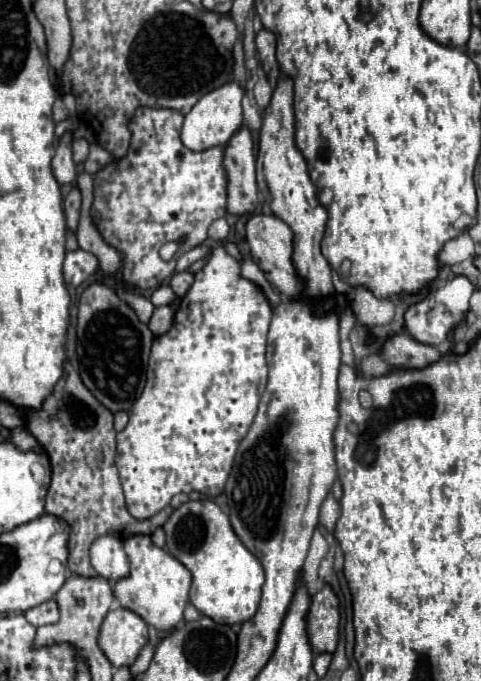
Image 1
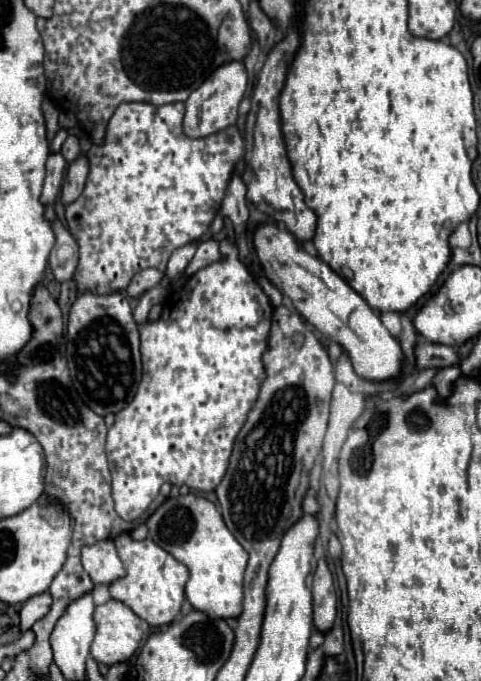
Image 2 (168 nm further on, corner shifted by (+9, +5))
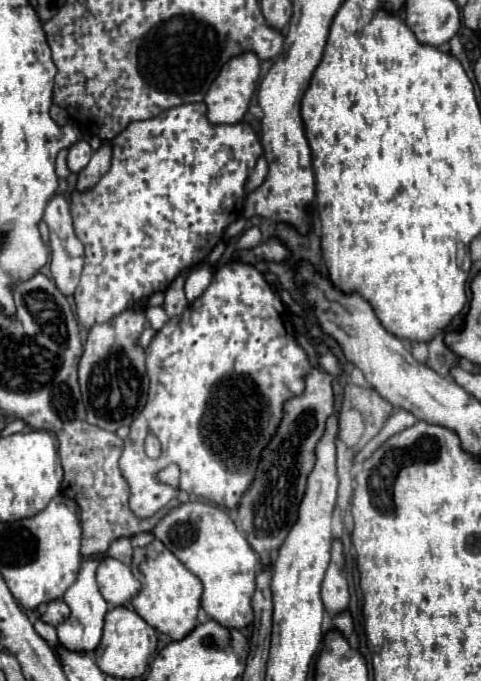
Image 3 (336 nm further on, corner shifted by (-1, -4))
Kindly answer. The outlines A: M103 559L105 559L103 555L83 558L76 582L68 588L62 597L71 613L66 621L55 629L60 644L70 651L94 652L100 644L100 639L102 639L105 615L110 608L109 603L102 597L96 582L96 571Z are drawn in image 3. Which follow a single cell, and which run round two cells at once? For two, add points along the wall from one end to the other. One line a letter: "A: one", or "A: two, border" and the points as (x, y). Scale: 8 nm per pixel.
A: one

